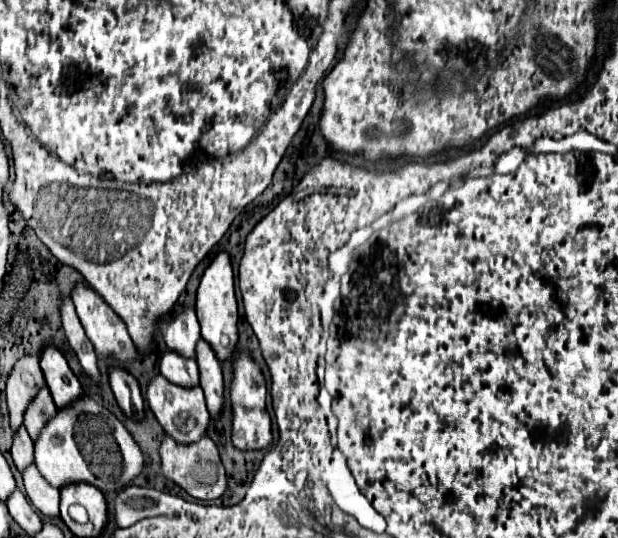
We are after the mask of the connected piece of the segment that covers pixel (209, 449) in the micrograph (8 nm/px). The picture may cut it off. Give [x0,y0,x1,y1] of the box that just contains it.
[160,436,226,500]

